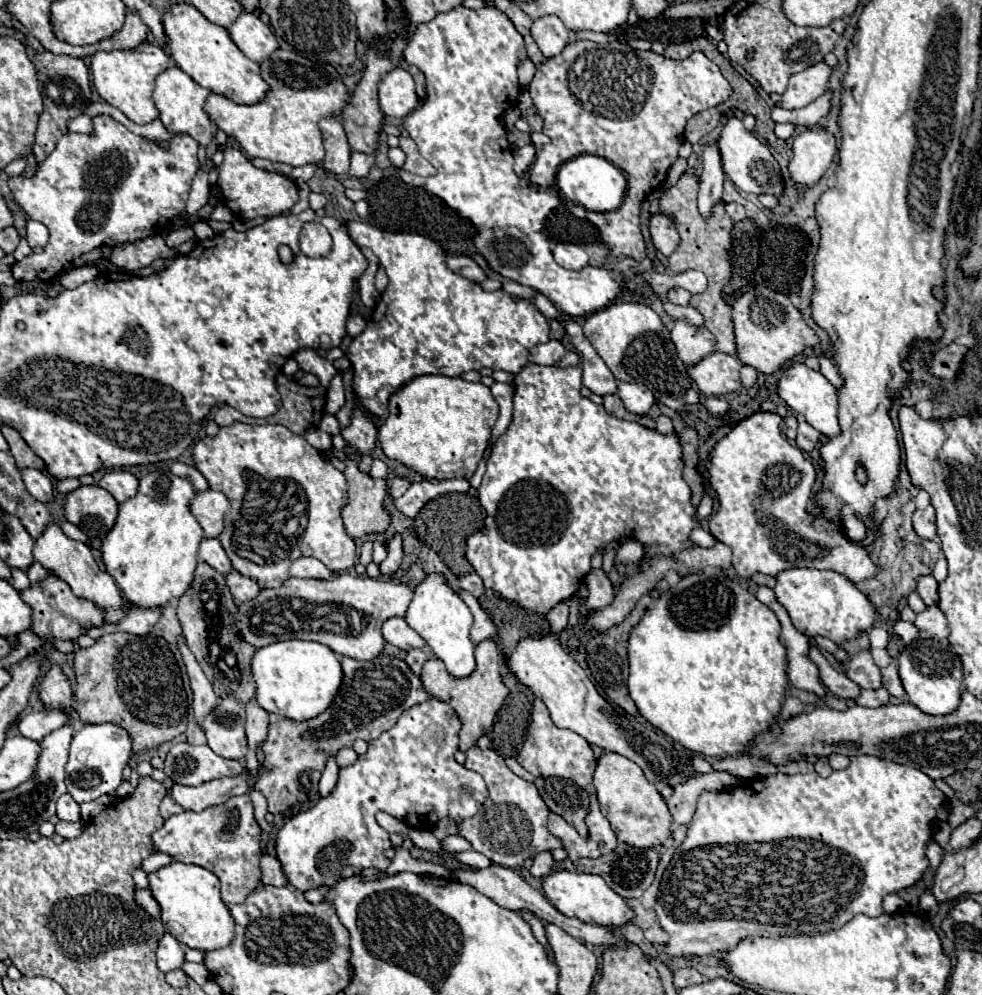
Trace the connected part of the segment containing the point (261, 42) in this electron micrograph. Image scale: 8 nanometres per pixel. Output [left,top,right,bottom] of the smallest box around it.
[228,12,278,62]

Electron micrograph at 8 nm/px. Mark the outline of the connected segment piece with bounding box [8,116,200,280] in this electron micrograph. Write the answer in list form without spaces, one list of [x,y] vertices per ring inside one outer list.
[[[94,116],[90,134],[60,136],[56,148],[44,158],[44,162],[36,162],[36,170],[32,176],[20,174],[8,178],[8,186],[20,208],[32,220],[42,222],[50,232],[50,240],[40,254],[30,254],[12,266],[14,278],[52,280],[88,250],[94,250],[98,246],[118,246],[124,242],[134,242],[160,234],[162,226],[168,220],[172,220],[174,216],[186,216],[186,198],[190,192],[192,178],[198,170],[198,142],[192,140],[192,136],[174,136],[166,144],[156,144],[154,140],[146,140],[142,136],[132,134],[128,128],[124,128],[110,116]]]

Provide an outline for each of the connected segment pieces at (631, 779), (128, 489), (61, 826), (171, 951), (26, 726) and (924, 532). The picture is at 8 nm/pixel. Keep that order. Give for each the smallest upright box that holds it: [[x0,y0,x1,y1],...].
[[594,752,672,848],[98,470,138,504],[56,822,82,838],[156,932,184,972],[18,712,66,742],[912,506,936,540]]

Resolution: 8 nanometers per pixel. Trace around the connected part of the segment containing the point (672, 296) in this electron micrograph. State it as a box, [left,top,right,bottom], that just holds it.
[666,288,690,306]

